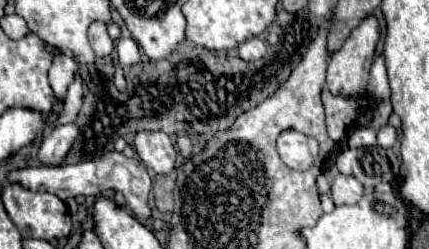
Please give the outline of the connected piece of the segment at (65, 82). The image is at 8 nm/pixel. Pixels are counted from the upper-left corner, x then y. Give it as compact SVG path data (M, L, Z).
M65 55L55 57L49 69L49 85L59 103L63 103L67 95L67 87L73 83L75 75L77 75L77 61L73 57L65 57Z

